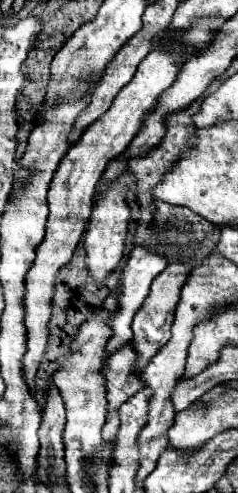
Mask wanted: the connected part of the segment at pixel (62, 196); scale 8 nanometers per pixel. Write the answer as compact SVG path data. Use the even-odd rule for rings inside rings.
M203 17L187 29L173 31L173 43L169 43L169 45L179 45L181 49L177 53L169 51L167 47L151 51L137 67L137 73L129 81L129 85L125 85L119 91L119 95L115 97L115 101L107 109L107 113L103 113L93 125L89 125L81 133L81 137L69 147L69 151L65 153L65 159L61 159L61 163L53 175L53 181L49 185L49 193L47 193L49 217L47 217L47 225L45 225L45 237L39 243L39 247L35 251L35 261L25 277L25 297L23 297L23 305L25 305L23 325L27 331L27 351L25 351L23 361L21 361L21 373L23 373L23 379L25 379L33 399L37 399L37 395L39 395L37 385L35 385L35 373L37 373L37 367L43 359L47 339L49 339L47 323L51 317L51 299L55 293L55 277L61 271L61 267L65 267L71 261L73 251L75 251L75 247L85 231L85 219L89 217L89 203L93 203L95 185L101 177L101 171L105 171L105 163L109 163L109 159L113 159L113 155L119 155L121 151L125 151L127 145L133 141L133 137L141 131L143 121L157 109L161 93L175 83L183 63L201 55L203 51L207 51L215 43L215 39L221 33L221 29L211 29L211 25L209 25L215 19L217 17Z

